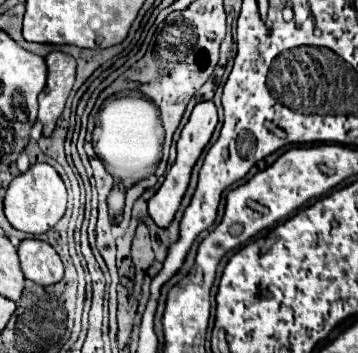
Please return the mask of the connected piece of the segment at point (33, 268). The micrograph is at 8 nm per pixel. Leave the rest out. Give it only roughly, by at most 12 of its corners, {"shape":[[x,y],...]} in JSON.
{"shape":[[27,238],[17,248],[27,280],[49,286],[63,278],[53,246]]}

